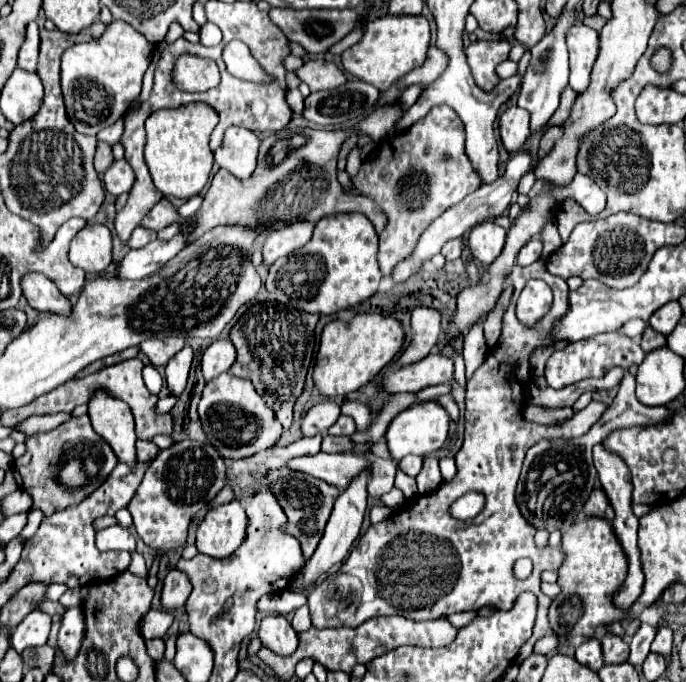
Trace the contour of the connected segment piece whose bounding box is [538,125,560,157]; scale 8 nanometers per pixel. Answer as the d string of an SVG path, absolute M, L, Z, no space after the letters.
M550 127L544 135L542 135L542 141L540 141L540 149L538 149L538 157L544 155L544 151L548 151L548 147L552 147L552 143L560 137L560 127Z

